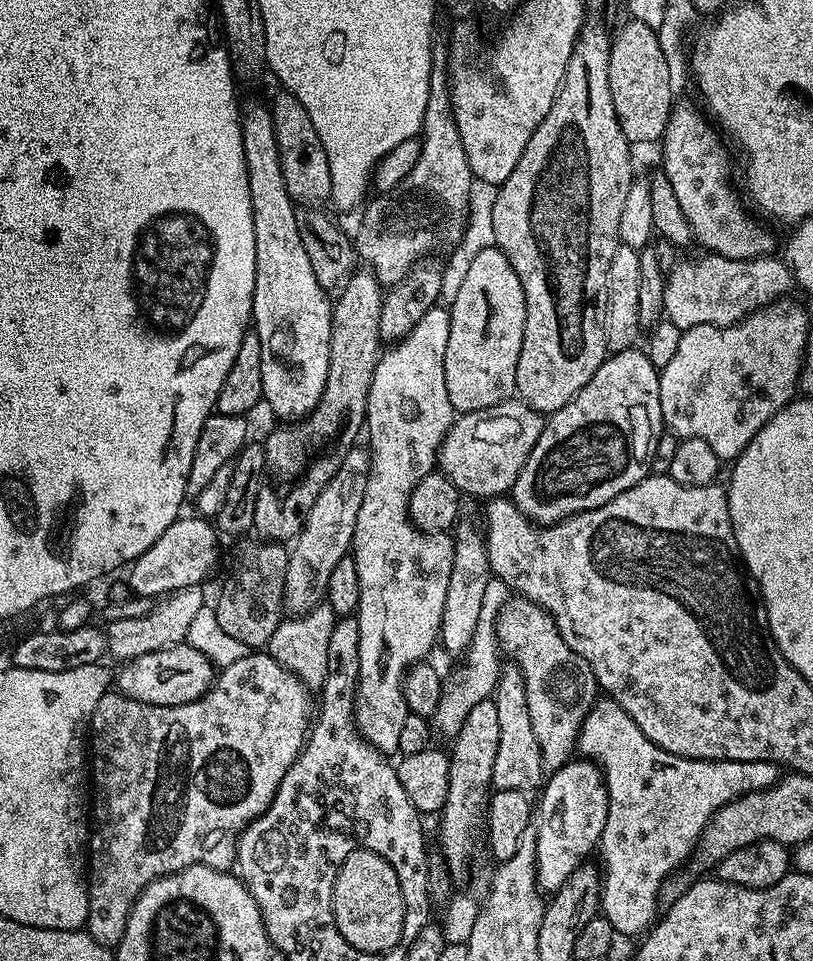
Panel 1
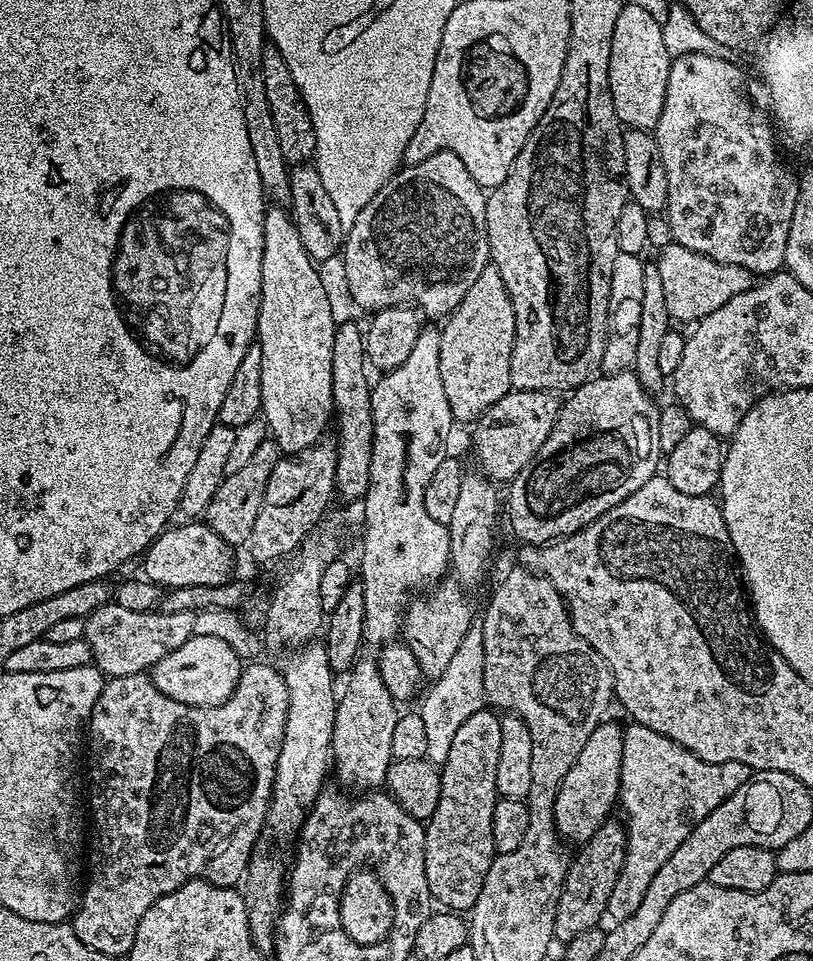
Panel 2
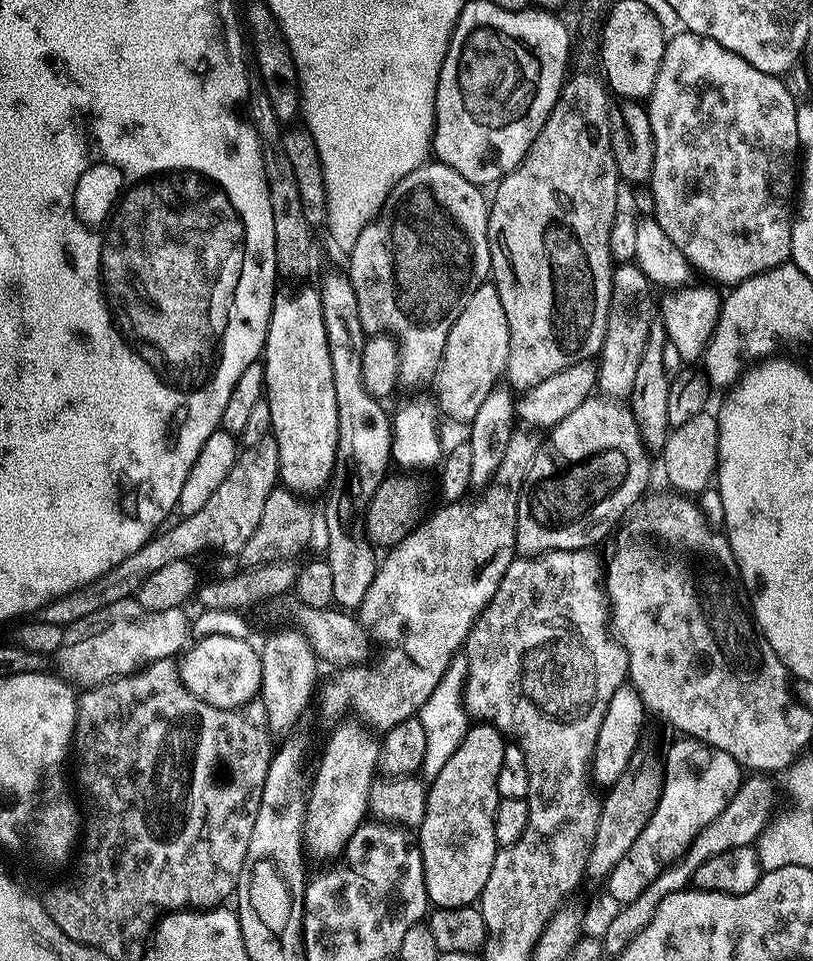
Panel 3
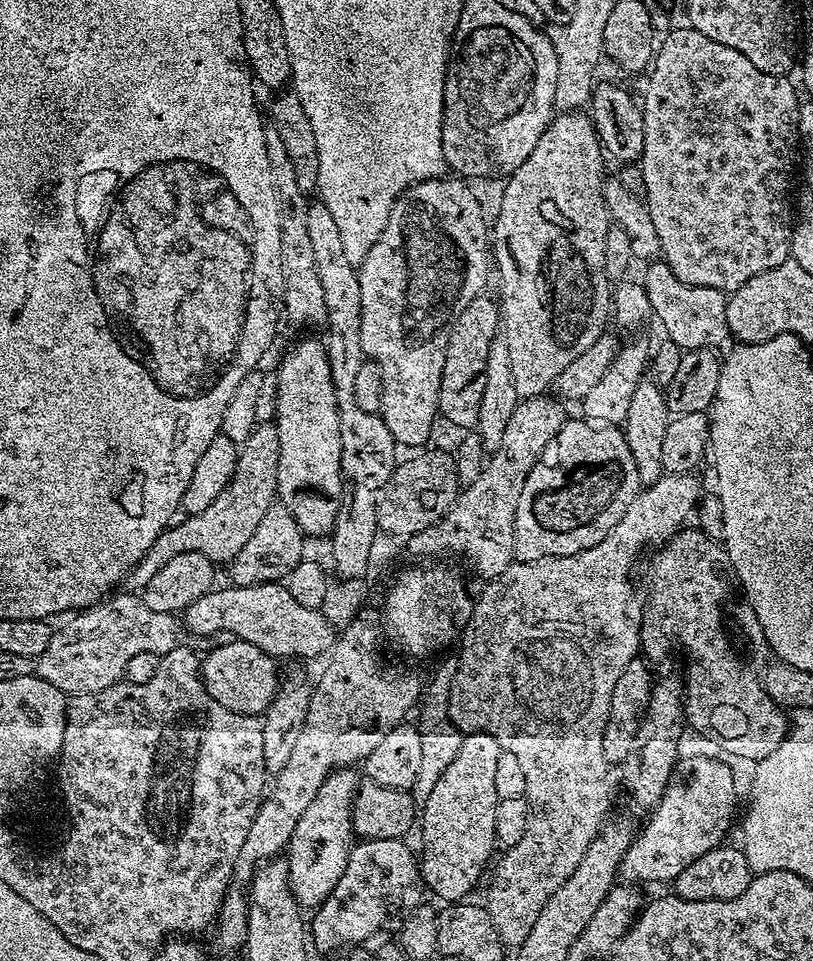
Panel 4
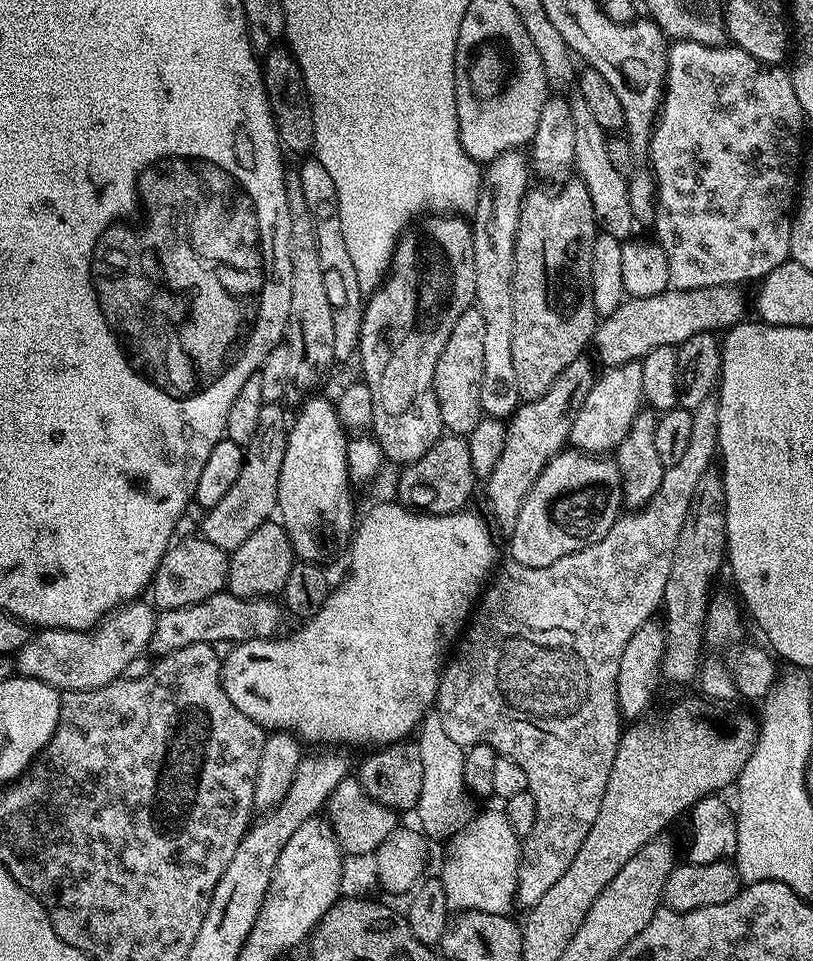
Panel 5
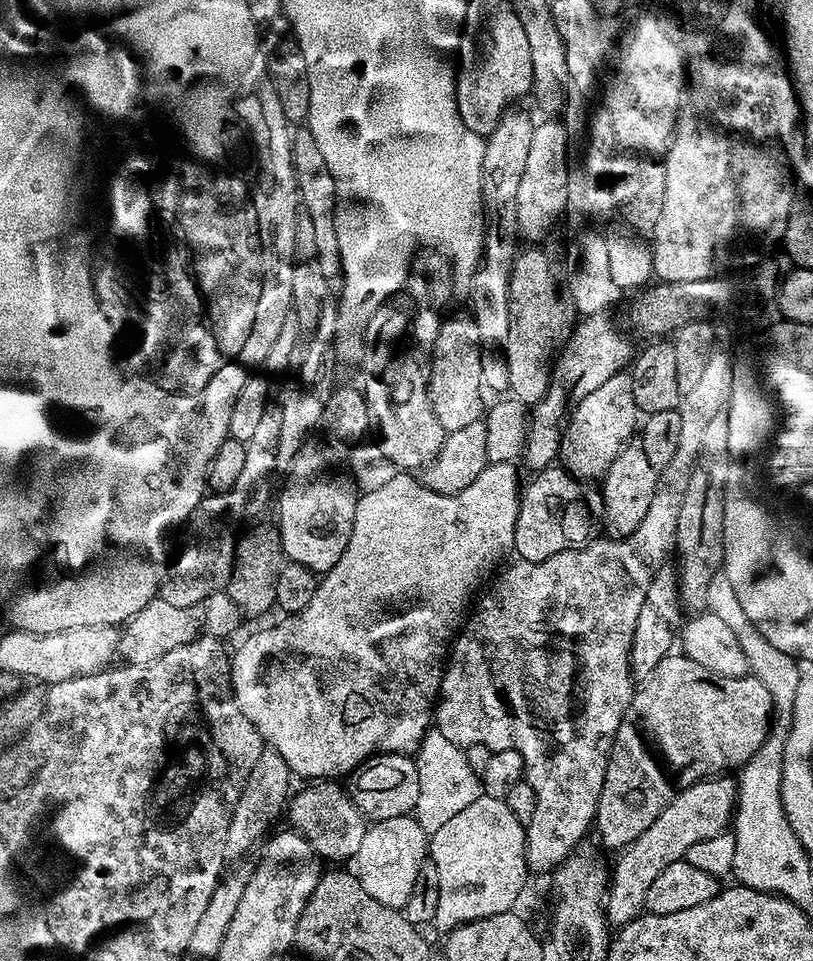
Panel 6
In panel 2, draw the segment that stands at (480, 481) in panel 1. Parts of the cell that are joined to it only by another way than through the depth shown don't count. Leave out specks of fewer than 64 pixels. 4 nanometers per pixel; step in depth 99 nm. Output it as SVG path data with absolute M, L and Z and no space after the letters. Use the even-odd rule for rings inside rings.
M510 390L502 398L498 398L498 402L494 402L494 406L488 408L474 428L474 455L476 454L480 459L479 467L484 475L493 482L512 481L528 465L530 458L534 458L534 454L538 454L542 442L546 442L546 438L556 424L557 416L560 415L561 407L561 401L551 392Z

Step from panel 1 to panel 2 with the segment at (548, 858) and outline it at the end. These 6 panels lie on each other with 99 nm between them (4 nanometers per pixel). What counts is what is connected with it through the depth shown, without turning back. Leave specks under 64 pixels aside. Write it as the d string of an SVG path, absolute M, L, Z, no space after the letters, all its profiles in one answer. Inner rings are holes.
M611 718L601 720L600 725L586 738L582 754L570 766L554 802L554 822L556 830L565 841L573 840L576 846L584 844L596 833L598 826L609 819L612 807L615 809L620 795L620 775L622 774L622 746L625 725L615 724Z

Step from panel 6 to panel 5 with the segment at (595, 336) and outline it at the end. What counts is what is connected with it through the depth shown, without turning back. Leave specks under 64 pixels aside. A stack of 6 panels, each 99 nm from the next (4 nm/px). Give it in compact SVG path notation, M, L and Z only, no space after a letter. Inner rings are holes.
M579 358L570 362L570 366L566 366L566 370L558 374L558 378L554 378L554 386L550 386L550 390L546 390L542 398L523 401L507 421L501 457L493 472L483 481L484 496L492 511L491 519L496 519L504 530L510 530L516 524L518 510L522 510L522 502L530 486L534 486L538 474L542 474L544 467L559 452L565 451L569 443L572 435L572 411L584 401L594 383L594 371L585 360Z

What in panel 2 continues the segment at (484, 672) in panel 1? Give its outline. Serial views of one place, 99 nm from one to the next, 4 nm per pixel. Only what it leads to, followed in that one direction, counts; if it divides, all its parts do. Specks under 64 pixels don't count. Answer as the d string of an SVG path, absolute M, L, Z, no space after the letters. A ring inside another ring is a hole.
M478 622L472 623L466 637L458 646L457 653L450 658L446 669L439 678L433 681L429 687L422 706L418 711L426 731L426 758L437 766L442 766L448 754L451 743L454 742L455 731L462 726L462 722L478 711L484 704L484 670L485 650L482 643L482 630Z

